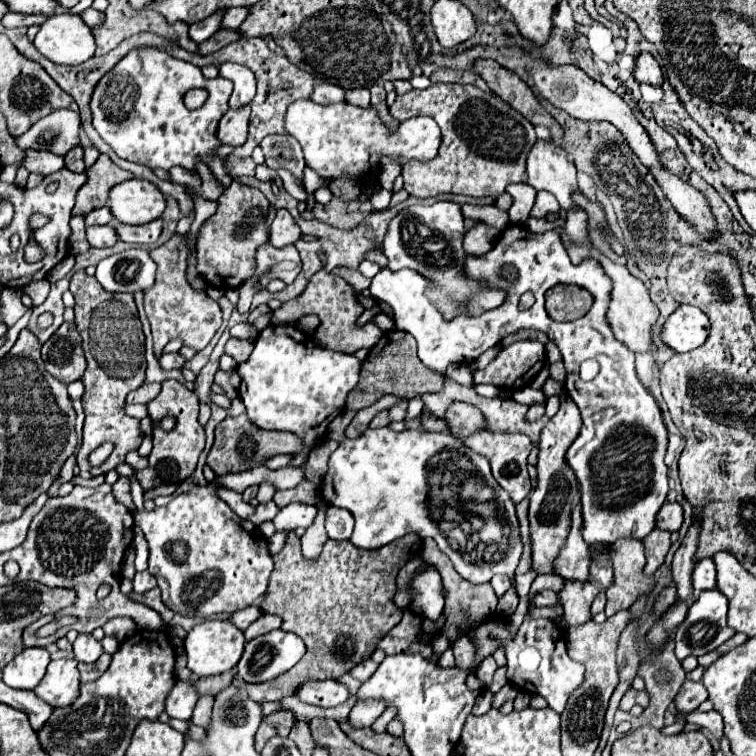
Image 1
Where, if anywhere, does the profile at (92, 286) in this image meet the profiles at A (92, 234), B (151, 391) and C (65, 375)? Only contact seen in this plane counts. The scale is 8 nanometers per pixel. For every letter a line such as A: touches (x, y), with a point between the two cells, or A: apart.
A: apart
B: touches (133, 390)
C: touches (81, 348)

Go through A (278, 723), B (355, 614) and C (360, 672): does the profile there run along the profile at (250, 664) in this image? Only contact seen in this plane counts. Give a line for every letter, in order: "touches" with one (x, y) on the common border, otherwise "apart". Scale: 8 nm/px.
A: apart
B: touches (289, 669)
C: apart

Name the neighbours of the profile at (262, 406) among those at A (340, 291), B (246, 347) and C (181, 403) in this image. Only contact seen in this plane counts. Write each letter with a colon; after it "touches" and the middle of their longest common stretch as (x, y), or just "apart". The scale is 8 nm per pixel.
A: touches (335, 350)
B: touches (250, 354)
C: apart

